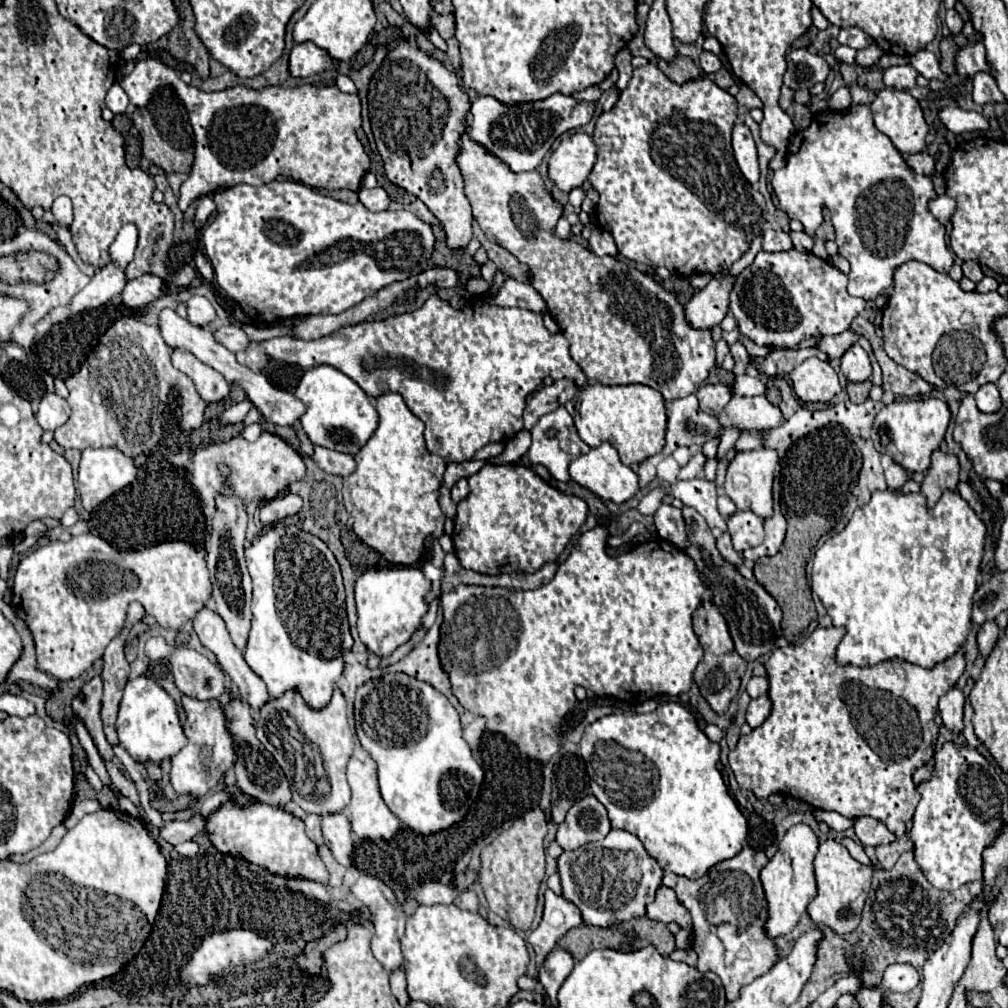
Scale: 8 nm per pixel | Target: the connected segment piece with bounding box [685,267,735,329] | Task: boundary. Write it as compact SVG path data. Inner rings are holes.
M719 269L723 277L713 277L707 287L697 291L693 299L685 305L685 317L691 327L711 329L719 325L729 311L729 293L733 289L735 277L729 275L729 269Z

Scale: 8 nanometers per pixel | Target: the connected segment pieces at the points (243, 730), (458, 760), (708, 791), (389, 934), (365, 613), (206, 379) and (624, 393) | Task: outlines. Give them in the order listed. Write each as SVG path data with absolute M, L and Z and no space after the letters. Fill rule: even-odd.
M233 699L229 703L229 707L225 709L227 715L227 723L229 723L229 731L233 735L235 741L235 773L237 773L237 785L243 793L251 795L253 799L265 801L269 805L287 805L291 801L291 789L289 789L289 781L285 779L281 767L277 765L277 761L273 759L273 755L269 755L269 751L265 751L265 747L261 747L259 739L255 737L255 727L253 727L253 719L249 713L249 705Z
M385 673L357 689L357 737L379 765L379 787L387 807L413 831L429 835L457 823L477 799L483 769L461 737L461 723L449 699L425 681Z
M661 703L653 713L607 715L597 719L585 729L579 747L591 777L591 791L607 809L611 827L637 835L647 853L659 861L663 871L671 871L687 879L699 879L713 865L731 859L741 851L743 839L747 837L747 819L739 811L735 799L729 795L717 769L719 745L707 739L707 735L699 729L693 713L681 703ZM631 765L637 769L633 777L627 773L627 767Z
M361 875L355 885L351 887L351 893L369 909L371 913L371 923L375 927L375 935L373 935L373 941L371 941L371 949L373 949L373 955L377 957L377 961L387 969L387 971L393 971L397 967L401 967L403 963L403 955L401 955L401 949L399 949L399 939L405 931L405 919L407 915L403 913L395 893L391 887L387 887L381 879L377 877L371 877L371 875Z
M371 567L359 575L355 581L355 601L359 615L357 629L361 641L371 653L381 657L391 655L411 637L421 617L427 613L427 603L423 597L429 587L431 583L417 567Z
M175 349L171 355L171 361L173 361L175 369L185 373L193 381L197 393L201 395L201 399L205 403L219 403L229 395L229 385L227 385L225 377L221 373L213 371L211 367L203 365L193 353Z
M591 383L579 393L575 403L575 427L579 437L589 447L599 447L603 441L607 441L617 449L623 465L635 465L661 453L665 447L665 401L659 391L647 385L607 387L601 383Z

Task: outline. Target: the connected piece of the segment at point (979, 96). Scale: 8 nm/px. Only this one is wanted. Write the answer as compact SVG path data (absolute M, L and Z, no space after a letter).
M979 71L973 79L973 101L983 105L983 103L997 103L1003 101L1003 93L999 91L995 79L987 71Z

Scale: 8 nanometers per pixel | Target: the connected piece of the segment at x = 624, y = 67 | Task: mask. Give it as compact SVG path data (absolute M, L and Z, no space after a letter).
M625 49L625 51L619 51L619 53L615 55L615 67L617 67L617 71L619 71L619 79L617 79L615 87L617 87L619 91L623 91L623 89L627 87L627 83L629 83L629 79L631 79L631 73L633 73L631 53L629 53L627 49Z

